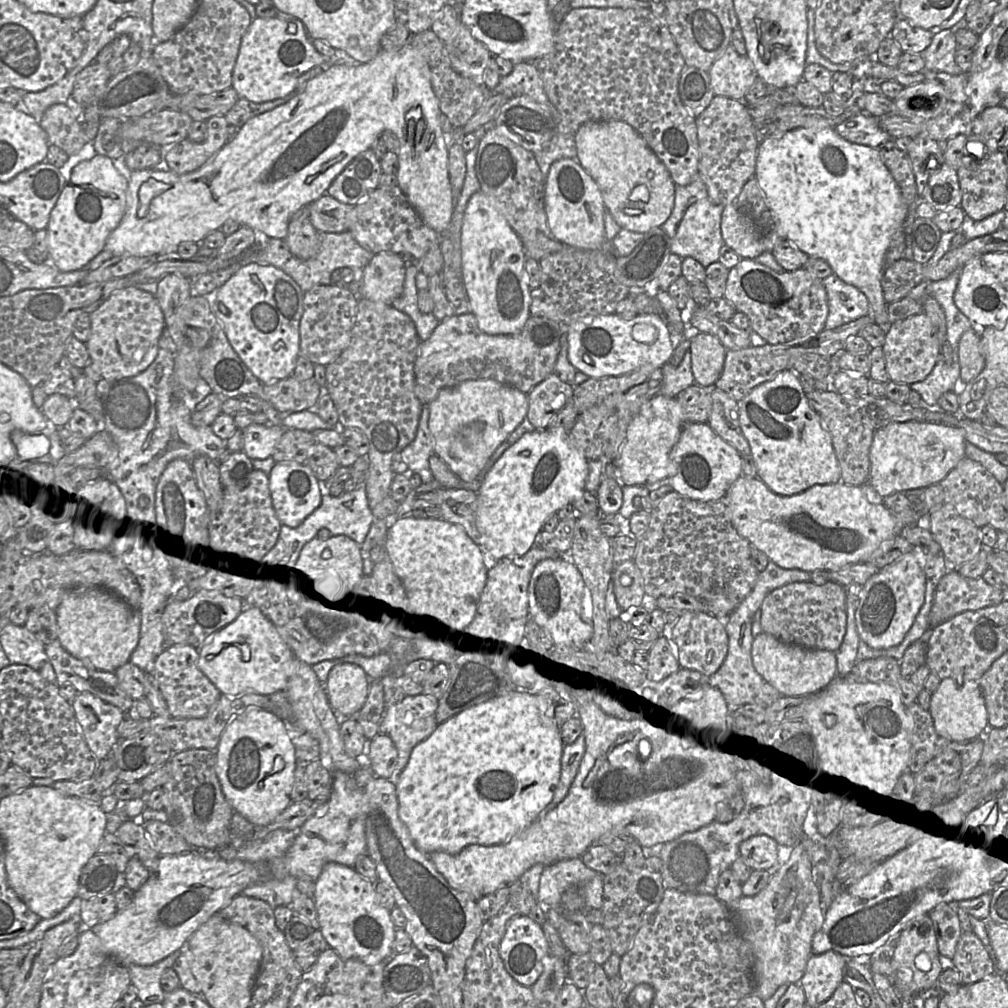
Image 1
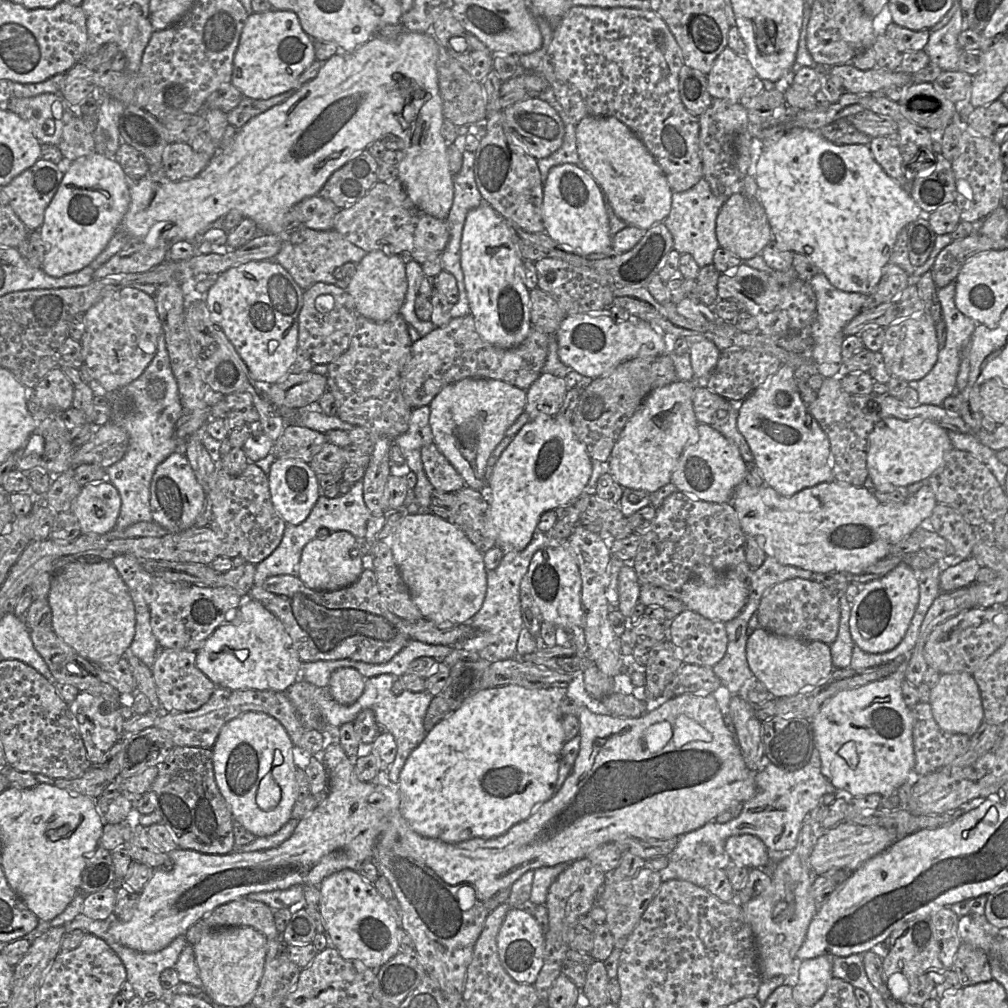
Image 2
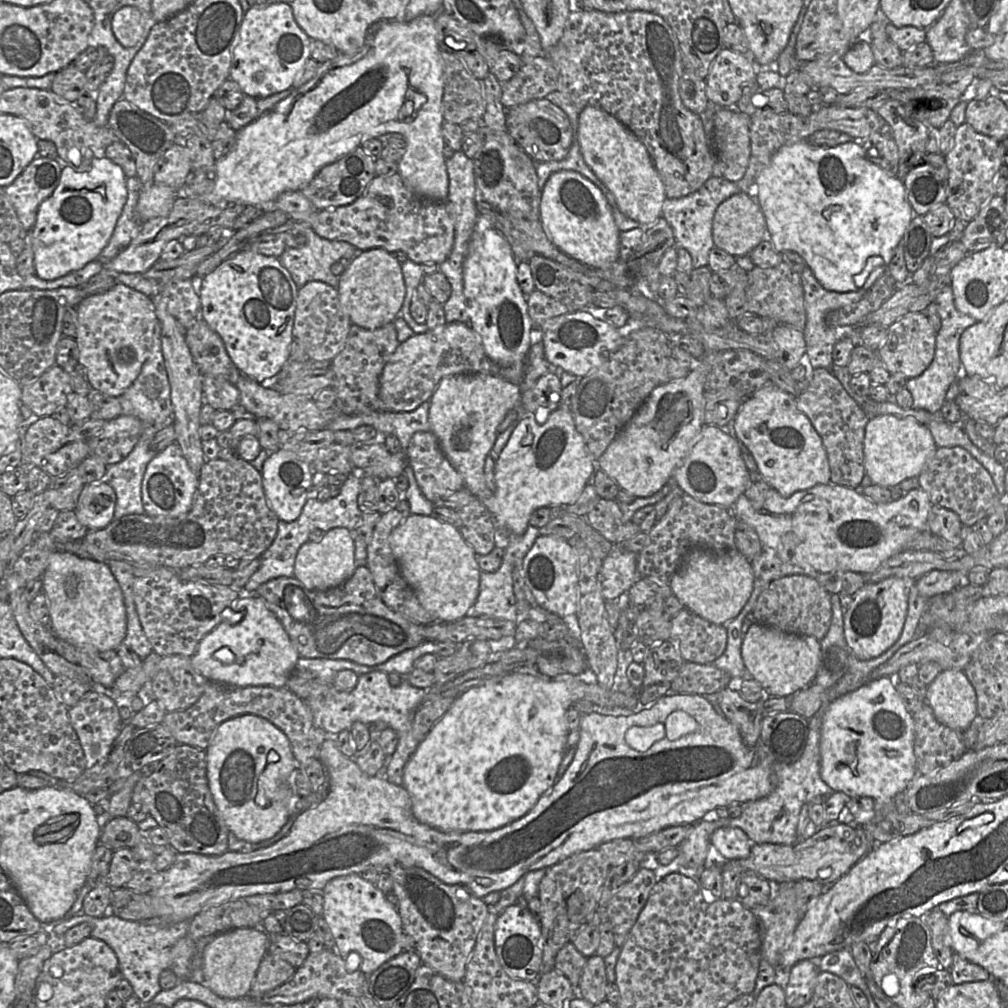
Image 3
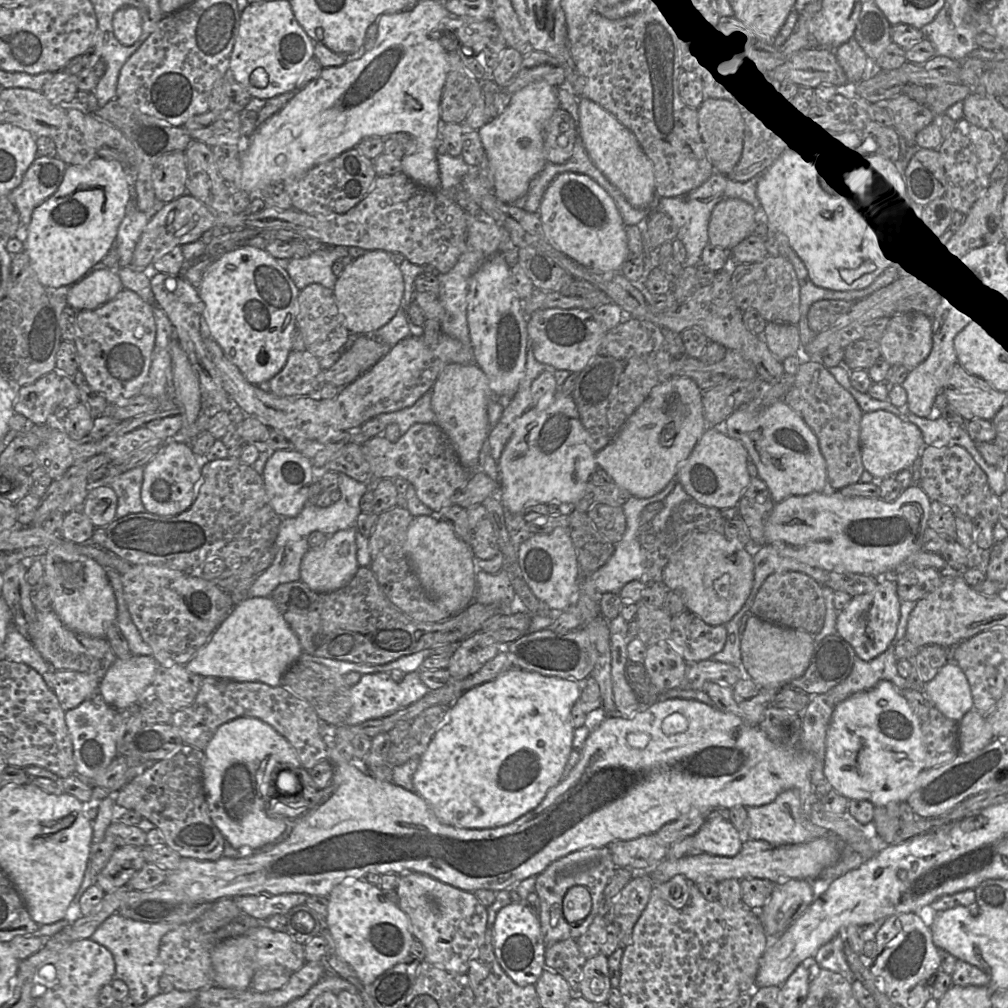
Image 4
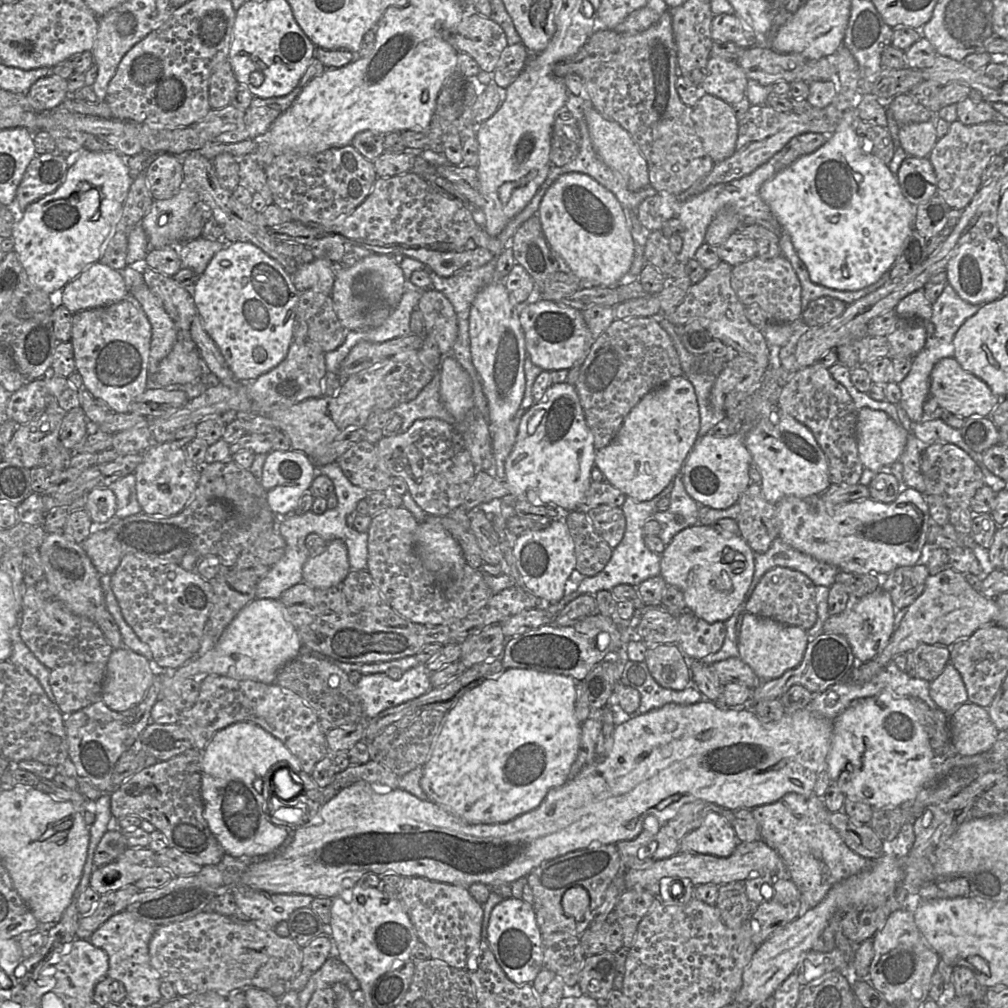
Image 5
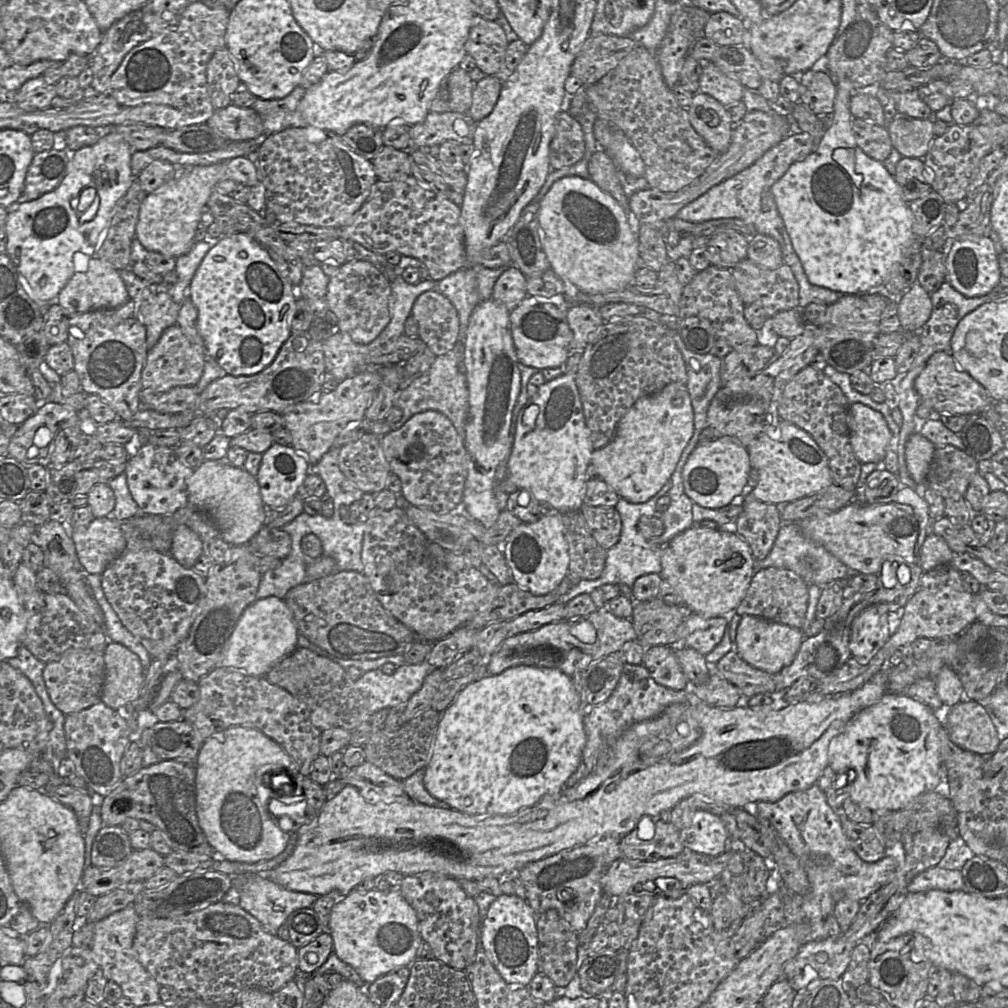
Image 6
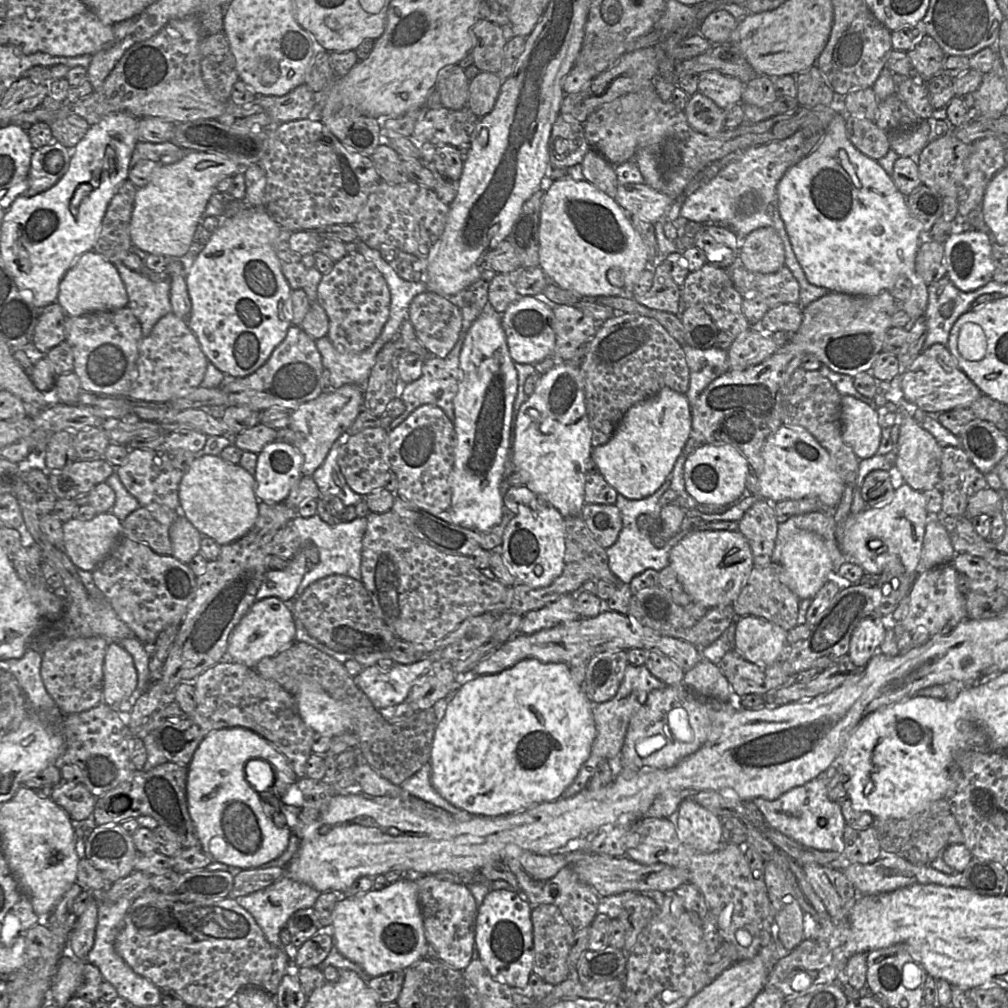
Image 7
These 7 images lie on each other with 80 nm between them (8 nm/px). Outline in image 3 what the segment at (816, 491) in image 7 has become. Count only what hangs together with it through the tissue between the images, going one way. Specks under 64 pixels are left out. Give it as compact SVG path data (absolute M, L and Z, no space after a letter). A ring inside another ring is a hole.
M769 381L743 400L734 418L736 438L751 452L764 480L784 498L819 484L829 484L831 479L827 452L822 439L809 418L797 408L795 398Z

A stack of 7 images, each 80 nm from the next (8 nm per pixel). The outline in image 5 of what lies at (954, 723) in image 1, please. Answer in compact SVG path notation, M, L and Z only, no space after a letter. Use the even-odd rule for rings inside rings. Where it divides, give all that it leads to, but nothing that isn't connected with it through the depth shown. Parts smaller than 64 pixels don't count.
M948 663L940 675L930 683L929 693L938 709L946 714L952 713L968 701L963 680L951 663Z

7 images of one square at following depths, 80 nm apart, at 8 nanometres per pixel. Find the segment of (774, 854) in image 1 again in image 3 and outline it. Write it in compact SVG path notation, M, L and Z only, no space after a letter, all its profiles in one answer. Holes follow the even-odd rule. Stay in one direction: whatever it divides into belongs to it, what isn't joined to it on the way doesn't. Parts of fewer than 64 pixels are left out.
M720 827L710 837L712 853L721 860L745 859L750 855L753 844L739 828Z

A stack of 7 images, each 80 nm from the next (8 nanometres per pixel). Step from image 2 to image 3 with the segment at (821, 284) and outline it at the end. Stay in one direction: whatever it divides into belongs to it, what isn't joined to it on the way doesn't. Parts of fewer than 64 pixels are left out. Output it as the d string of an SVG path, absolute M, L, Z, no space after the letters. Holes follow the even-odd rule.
M806 266L802 271L801 280L804 290L804 306L806 310L806 324L803 330L804 339L806 343L806 353L809 356L809 361L813 368L827 368L841 382L848 394L862 407L864 403L870 399L869 396L861 396L855 393L850 386L850 373L847 367L837 366L833 364L833 349L835 344L845 338L849 337L855 339L858 344L862 344L859 337L859 330L855 326L829 326L826 323L826 315L832 310L836 310L861 300L867 290L857 290L850 292L837 292L825 289L816 279L810 267Z

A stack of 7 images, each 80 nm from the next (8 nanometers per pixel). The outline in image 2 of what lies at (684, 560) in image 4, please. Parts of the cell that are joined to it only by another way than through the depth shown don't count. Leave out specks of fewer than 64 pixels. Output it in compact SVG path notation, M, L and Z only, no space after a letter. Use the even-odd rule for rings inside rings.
M727 571L713 586L704 585L692 578L682 586L680 593L681 601L687 609L710 620L726 623L744 608L749 584L735 571Z

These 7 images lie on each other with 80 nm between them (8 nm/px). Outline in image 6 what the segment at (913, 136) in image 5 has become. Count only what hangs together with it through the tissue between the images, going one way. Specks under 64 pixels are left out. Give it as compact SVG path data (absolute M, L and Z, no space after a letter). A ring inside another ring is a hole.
M899 112L887 130L893 148L903 157L923 159L935 137L931 119L916 119Z

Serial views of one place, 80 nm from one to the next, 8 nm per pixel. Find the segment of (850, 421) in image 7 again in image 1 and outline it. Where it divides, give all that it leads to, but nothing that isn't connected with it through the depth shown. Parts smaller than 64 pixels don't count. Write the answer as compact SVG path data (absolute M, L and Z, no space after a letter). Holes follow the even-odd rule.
M893 422L875 431L870 448L869 481L886 497L897 492L940 483L966 456L962 429L931 422Z

